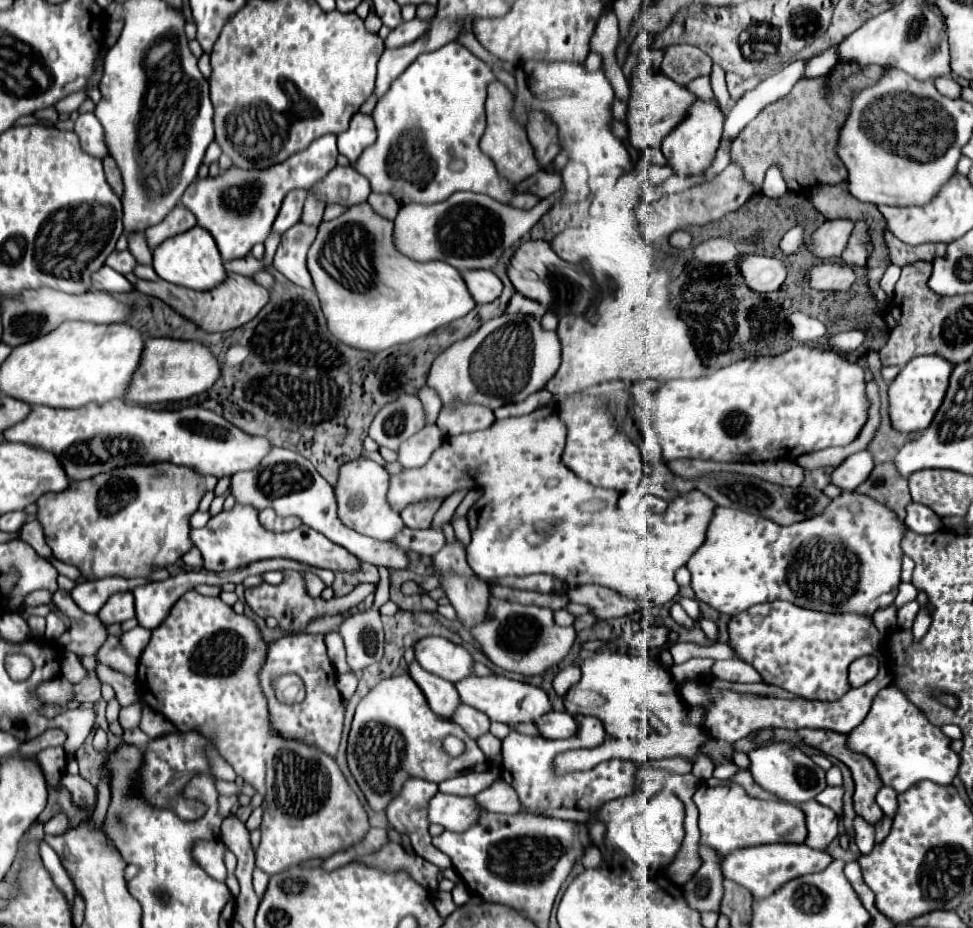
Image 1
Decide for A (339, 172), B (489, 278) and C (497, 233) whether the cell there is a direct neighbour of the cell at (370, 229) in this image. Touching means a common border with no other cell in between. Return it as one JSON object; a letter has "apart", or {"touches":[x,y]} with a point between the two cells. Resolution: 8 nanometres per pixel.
{"A":{"touches":[358,202]},"B":{"touches":[468,288]},"C":{"touches":[418,260]}}

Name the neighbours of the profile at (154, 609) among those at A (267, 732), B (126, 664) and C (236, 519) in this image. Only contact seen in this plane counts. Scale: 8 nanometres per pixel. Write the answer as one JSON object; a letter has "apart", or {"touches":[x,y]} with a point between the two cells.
{"A":{"touches":[170,608]},"B":"apart","C":{"touches":[211,571]}}

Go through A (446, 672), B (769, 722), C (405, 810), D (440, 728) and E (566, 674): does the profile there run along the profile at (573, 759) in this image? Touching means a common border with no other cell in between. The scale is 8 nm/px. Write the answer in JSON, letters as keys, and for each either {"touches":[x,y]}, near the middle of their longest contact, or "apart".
{"A":"apart","B":{"touches":[716,738]},"C":"apart","D":"apart","E":{"touches":[575,683]}}

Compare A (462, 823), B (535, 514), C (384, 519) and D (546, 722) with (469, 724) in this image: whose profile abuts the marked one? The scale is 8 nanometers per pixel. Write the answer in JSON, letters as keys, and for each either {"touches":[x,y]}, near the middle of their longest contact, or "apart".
{"A":"apart","B":"apart","C":"apart","D":"apart"}

